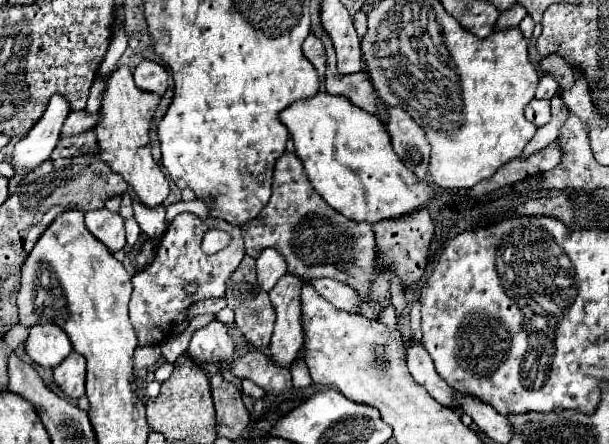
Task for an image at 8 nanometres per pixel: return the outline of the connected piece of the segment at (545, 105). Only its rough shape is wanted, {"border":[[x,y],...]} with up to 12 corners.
{"border":[[532,99],[524,111],[526,119],[542,127],[550,119],[550,103]]}

